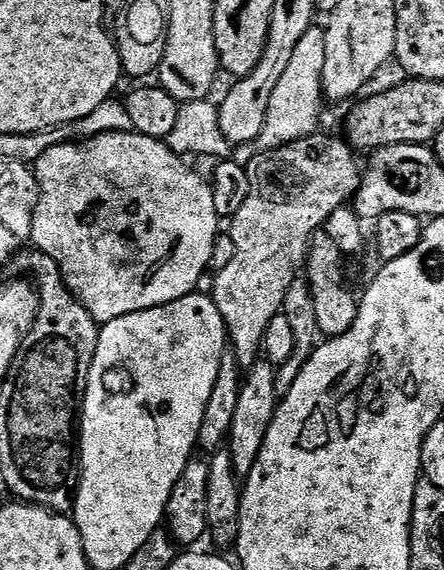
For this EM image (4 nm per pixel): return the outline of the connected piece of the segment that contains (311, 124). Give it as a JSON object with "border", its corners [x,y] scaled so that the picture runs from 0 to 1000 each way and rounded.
{"border":[[[707,44],[660,88],[658,102],[606,175],[597,216],[583,240],[568,251],[532,256],[520,270],[525,286],[554,295],[588,267],[637,258],[716,228],[723,177],[730,179],[732,174],[725,163],[730,111],[730,53]]]}

